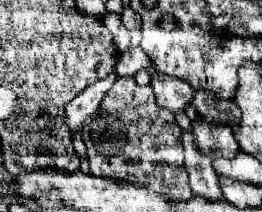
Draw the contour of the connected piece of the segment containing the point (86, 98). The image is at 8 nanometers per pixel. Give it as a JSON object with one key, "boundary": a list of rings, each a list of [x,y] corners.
{"boundary":[[[111,73],[105,79],[87,87],[83,93],[79,93],[69,105],[65,105],[65,123],[71,135],[77,129],[81,129],[81,123],[89,119],[95,113],[95,109],[99,109],[99,101],[103,101],[103,93],[107,93],[107,87],[111,87],[113,83],[115,83],[115,75]]]}

